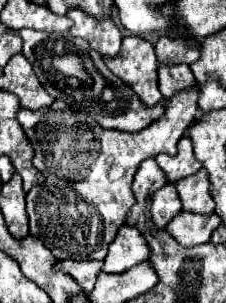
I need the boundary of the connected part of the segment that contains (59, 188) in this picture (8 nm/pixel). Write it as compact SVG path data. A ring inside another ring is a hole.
M195 88L183 92L183 96L175 96L175 100L167 100L163 120L135 134L105 130L89 114L73 112L63 106L61 100L35 112L21 108L17 122L35 150L33 166L45 176L45 182L27 194L31 234L39 238L57 260L103 260L107 246L135 204L131 192L135 170L145 158L161 152L175 156L179 138L197 114L195 100Z

